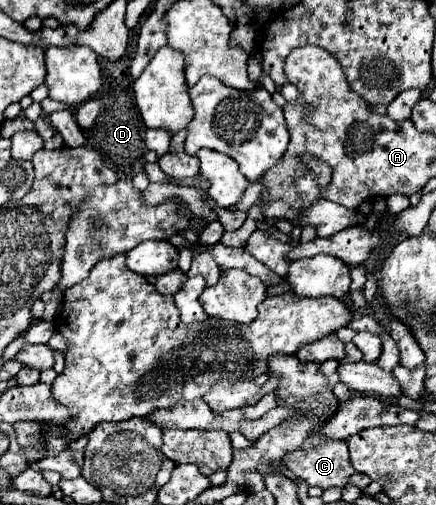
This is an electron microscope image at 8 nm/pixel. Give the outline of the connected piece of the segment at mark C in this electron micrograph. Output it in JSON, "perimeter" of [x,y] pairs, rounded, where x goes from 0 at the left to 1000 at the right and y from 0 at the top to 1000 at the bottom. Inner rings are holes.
{"perimeter":[[[709,861],[672,901],[654,905],[654,921],[709,964],[791,964],[814,937],[800,913],[791,873],[732,873]]]}

